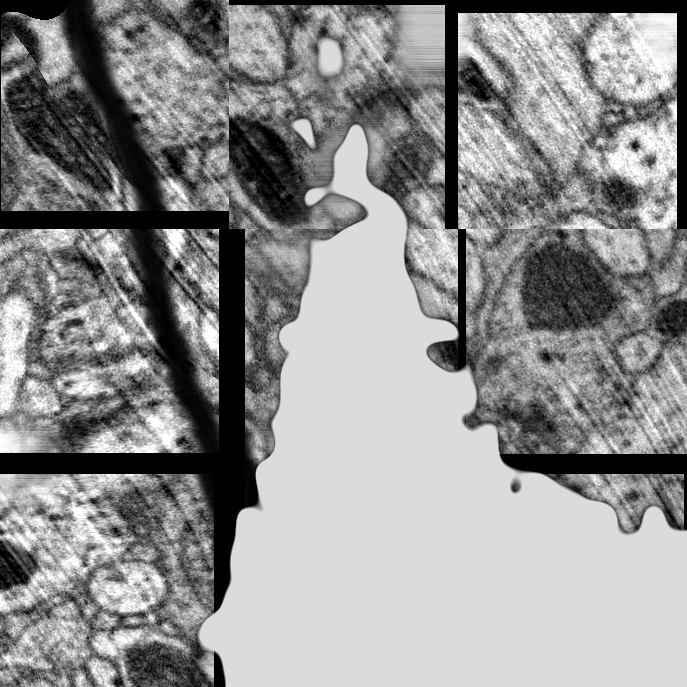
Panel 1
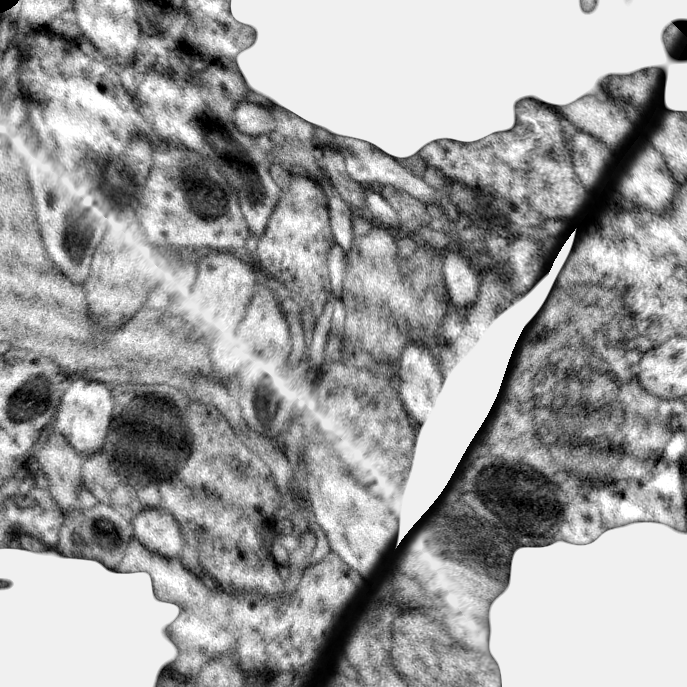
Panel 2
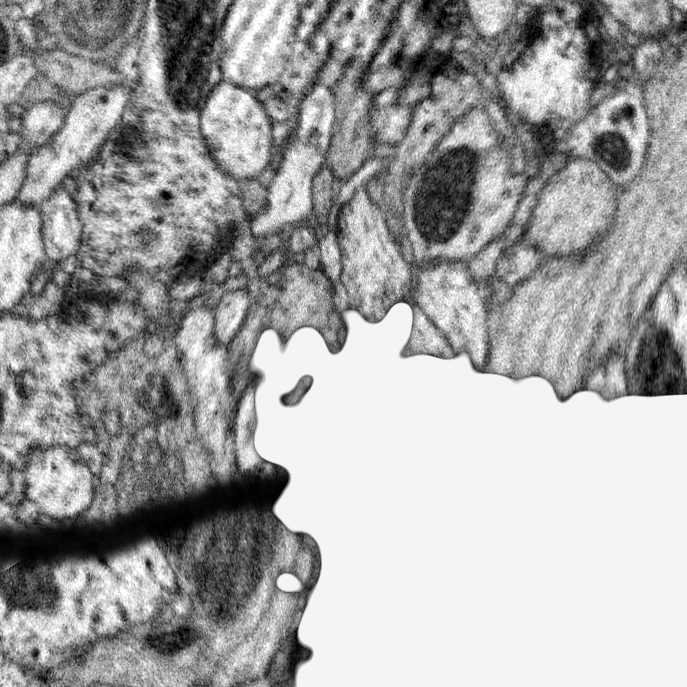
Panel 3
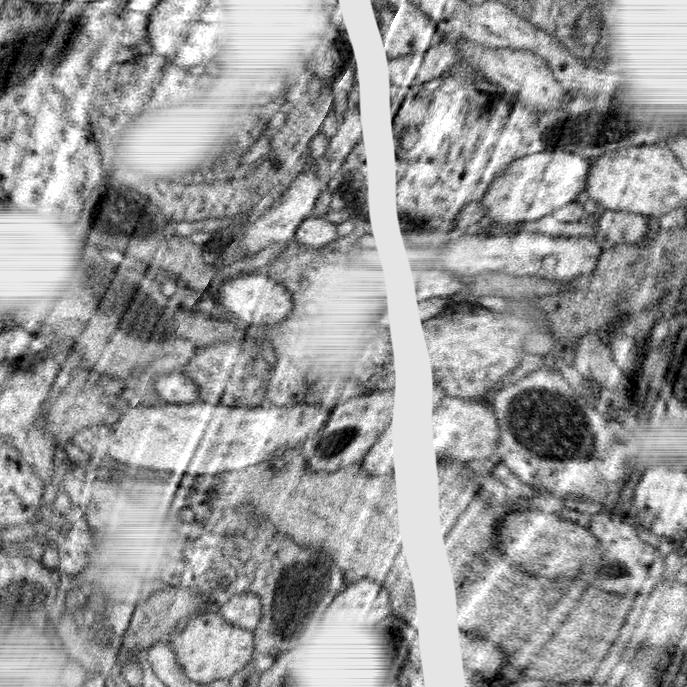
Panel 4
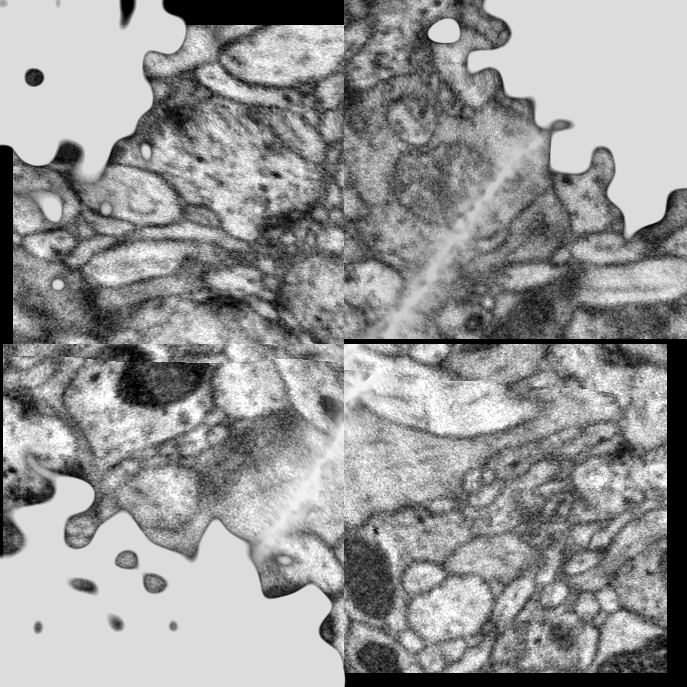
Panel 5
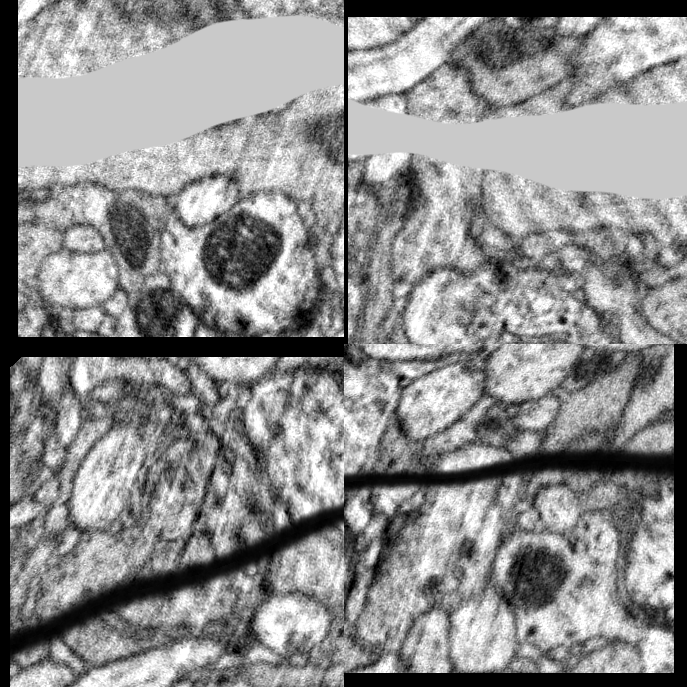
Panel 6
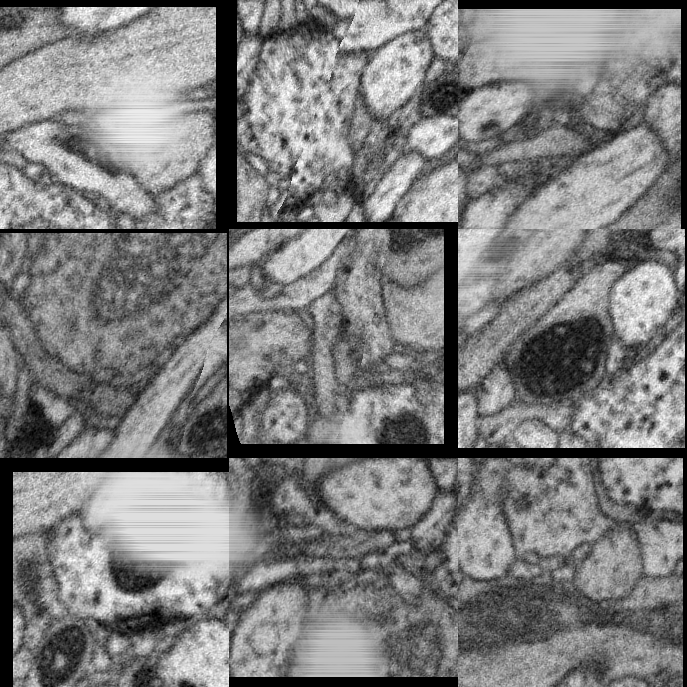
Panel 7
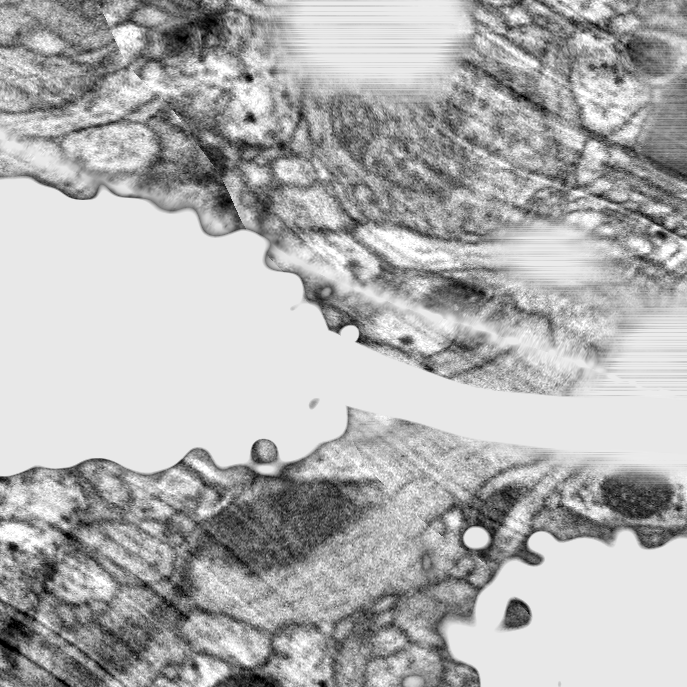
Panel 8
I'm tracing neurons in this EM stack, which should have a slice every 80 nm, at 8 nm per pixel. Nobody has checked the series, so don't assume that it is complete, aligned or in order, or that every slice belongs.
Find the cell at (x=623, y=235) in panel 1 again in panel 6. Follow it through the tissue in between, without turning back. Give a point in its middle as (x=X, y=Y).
(x=208, y=199)

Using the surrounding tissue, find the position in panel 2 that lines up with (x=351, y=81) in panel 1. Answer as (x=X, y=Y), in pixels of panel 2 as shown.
(x=105, y=153)

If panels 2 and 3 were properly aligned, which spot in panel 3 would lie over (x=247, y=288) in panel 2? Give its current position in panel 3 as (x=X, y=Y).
(x=429, y=315)

